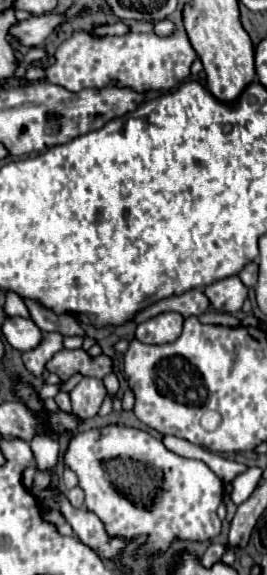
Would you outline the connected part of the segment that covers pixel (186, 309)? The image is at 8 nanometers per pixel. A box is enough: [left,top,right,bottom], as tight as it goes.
[135,288,209,322]

